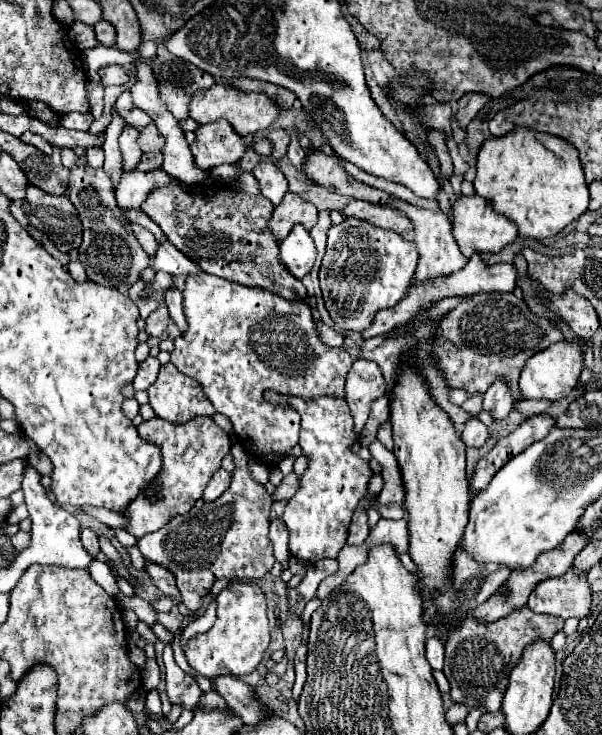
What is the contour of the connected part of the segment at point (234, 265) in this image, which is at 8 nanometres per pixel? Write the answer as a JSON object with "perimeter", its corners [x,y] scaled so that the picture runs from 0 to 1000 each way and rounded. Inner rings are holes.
{"perimeter":[[[291,242],[281,245],[284,248],[277,253],[261,256],[244,267],[234,286],[261,302],[281,329],[324,354],[337,370],[394,386],[440,392],[477,408],[503,408],[510,403],[500,381],[480,376],[477,365],[463,354],[460,321],[447,316],[453,278],[447,278],[440,267],[417,267],[400,259],[387,259],[374,248],[350,248],[357,253],[347,256],[347,261],[331,261]]]}

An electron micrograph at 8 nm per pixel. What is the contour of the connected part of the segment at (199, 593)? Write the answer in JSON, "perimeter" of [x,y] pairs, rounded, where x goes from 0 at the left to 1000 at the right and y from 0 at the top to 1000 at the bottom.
{"perimeter":[[[390,604],[384,618],[394,639],[387,642],[384,661],[357,683],[344,683],[337,691],[317,691],[314,697],[291,702],[274,718],[251,724],[228,737],[228,746],[244,762],[267,767],[291,781],[301,816],[317,833],[334,827],[334,814],[347,808],[357,789],[374,784],[394,789],[434,786],[457,767],[453,740],[447,735],[447,697],[453,678],[414,648],[414,615],[400,604]]]}

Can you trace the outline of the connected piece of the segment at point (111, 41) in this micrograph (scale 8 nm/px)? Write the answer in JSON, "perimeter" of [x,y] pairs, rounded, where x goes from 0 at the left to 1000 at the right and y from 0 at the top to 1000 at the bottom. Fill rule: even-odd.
{"perimeter":[[[168,27],[168,30],[161,30],[158,35],[158,49],[161,49],[161,54],[164,54],[164,60],[171,60],[171,63],[191,63],[191,38],[178,30],[178,27]]]}

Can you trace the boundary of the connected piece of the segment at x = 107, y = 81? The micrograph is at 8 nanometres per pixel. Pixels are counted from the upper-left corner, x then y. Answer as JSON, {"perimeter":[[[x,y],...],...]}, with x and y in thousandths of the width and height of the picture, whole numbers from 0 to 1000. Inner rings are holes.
{"perimeter":[[[198,87],[168,93],[164,103],[171,106],[171,117],[201,117],[201,114],[211,114],[211,109],[214,109],[211,95],[204,90],[198,90]]]}

